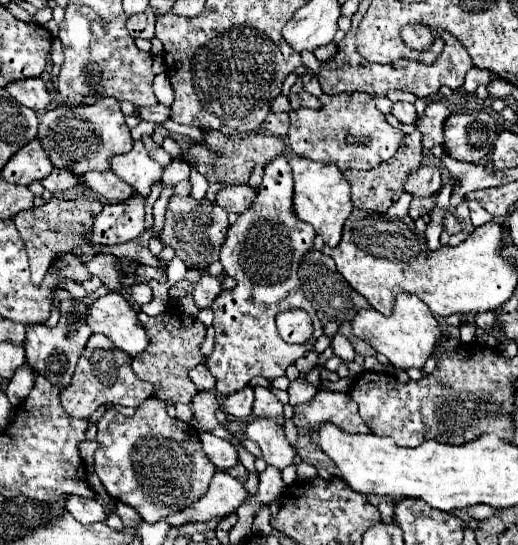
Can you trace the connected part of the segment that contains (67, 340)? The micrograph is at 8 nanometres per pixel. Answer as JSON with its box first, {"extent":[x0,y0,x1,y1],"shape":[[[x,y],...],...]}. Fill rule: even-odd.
{"extent":[25,300,91,384],"shape":[[[61,300],[61,320],[55,328],[45,324],[29,324],[27,338],[25,338],[25,354],[27,362],[33,366],[35,372],[43,374],[53,384],[69,384],[75,364],[83,354],[83,348],[91,336],[91,328],[87,324],[87,304],[79,300]]]}

